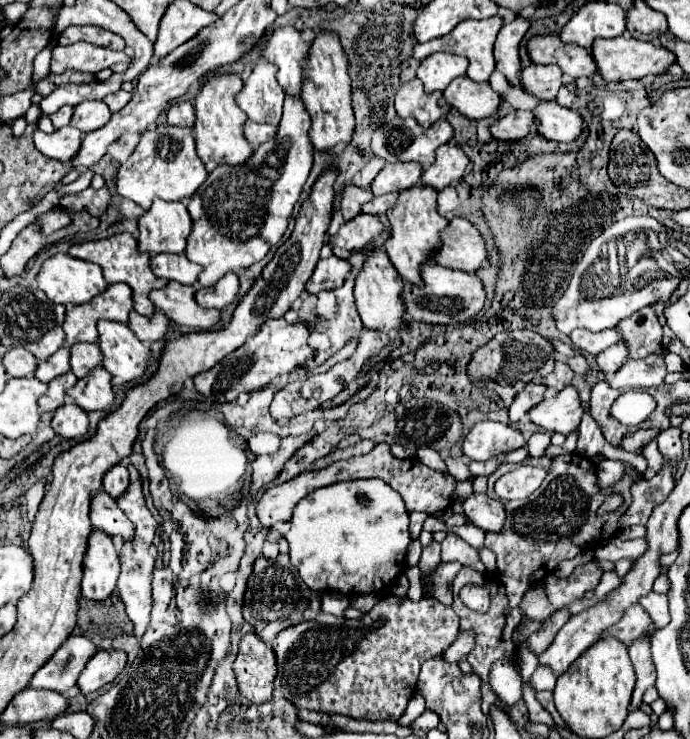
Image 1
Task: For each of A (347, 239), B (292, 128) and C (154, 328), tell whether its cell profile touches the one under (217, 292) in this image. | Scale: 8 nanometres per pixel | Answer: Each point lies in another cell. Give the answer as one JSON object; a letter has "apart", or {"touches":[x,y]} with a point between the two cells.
{"A":"apart","B":{"touches":[218,279]},"C":"apart"}

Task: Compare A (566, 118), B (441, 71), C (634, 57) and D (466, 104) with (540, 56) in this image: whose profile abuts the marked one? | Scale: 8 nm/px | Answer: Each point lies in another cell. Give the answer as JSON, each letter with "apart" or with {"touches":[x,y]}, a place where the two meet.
{"A":"apart","B":"apart","C":{"touches":[594,61]},"D":"apart"}

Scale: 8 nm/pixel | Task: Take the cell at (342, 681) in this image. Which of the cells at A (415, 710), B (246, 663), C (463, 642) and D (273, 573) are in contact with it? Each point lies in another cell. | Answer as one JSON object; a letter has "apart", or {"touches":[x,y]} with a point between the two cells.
{"A":{"touches":[406,706]},"B":{"touches":[275,668]},"C":{"touches":[451,644]},"D":{"touches":[283,630]}}

